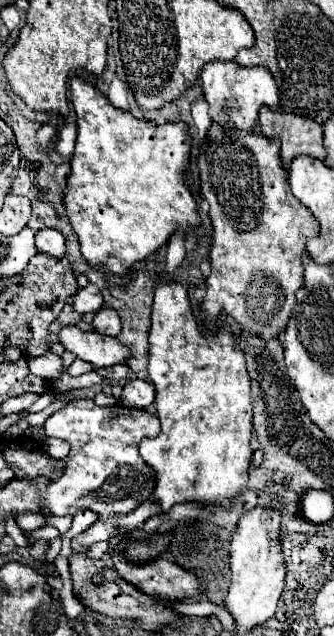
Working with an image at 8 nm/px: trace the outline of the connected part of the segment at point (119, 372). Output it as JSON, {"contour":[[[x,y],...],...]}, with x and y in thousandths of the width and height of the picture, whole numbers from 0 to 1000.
{"contour":[[[356,572],[356,575],[332,575],[332,579],[278,579],[278,585],[290,585],[308,594],[332,594],[332,597],[374,597],[386,591],[380,572]]]}

